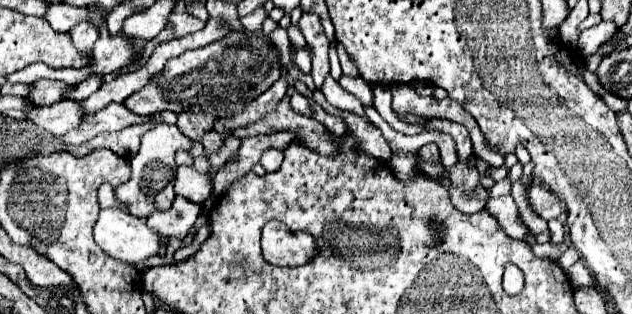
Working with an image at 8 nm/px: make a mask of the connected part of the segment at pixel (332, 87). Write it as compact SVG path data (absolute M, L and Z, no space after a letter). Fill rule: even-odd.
M326 76L324 84L322 84L322 92L324 92L326 100L328 100L332 106L336 106L336 108L340 108L340 110L350 110L350 112L354 112L354 114L358 114L358 116L366 116L364 110L362 110L360 100L358 100L354 94L346 92L332 76Z

